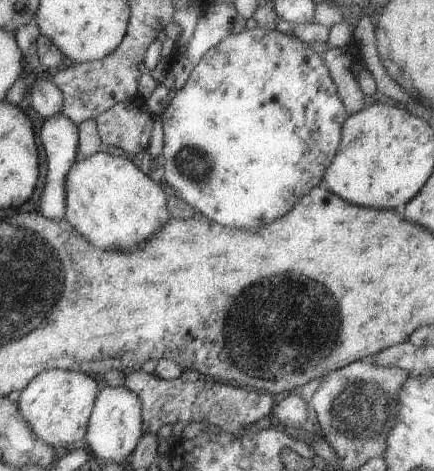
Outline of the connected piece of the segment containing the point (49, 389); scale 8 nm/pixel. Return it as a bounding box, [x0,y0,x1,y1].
[18,368,99,448]

